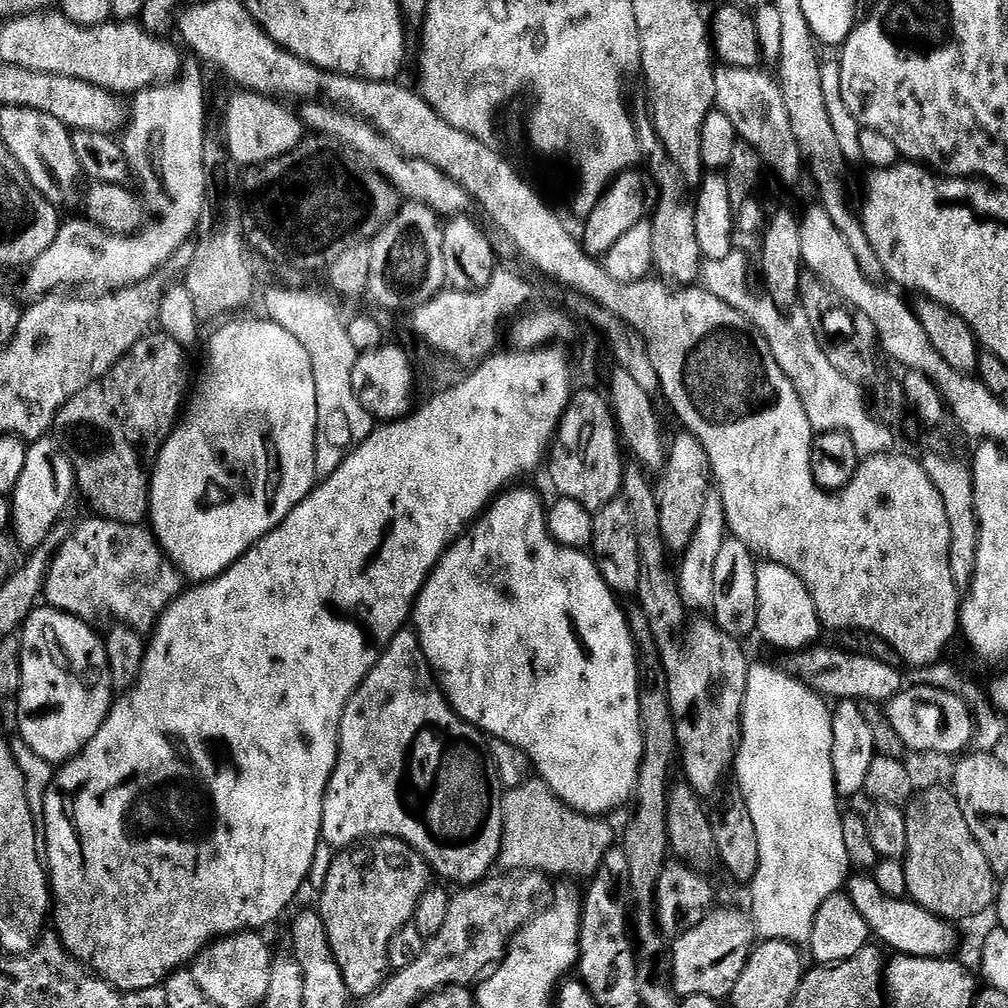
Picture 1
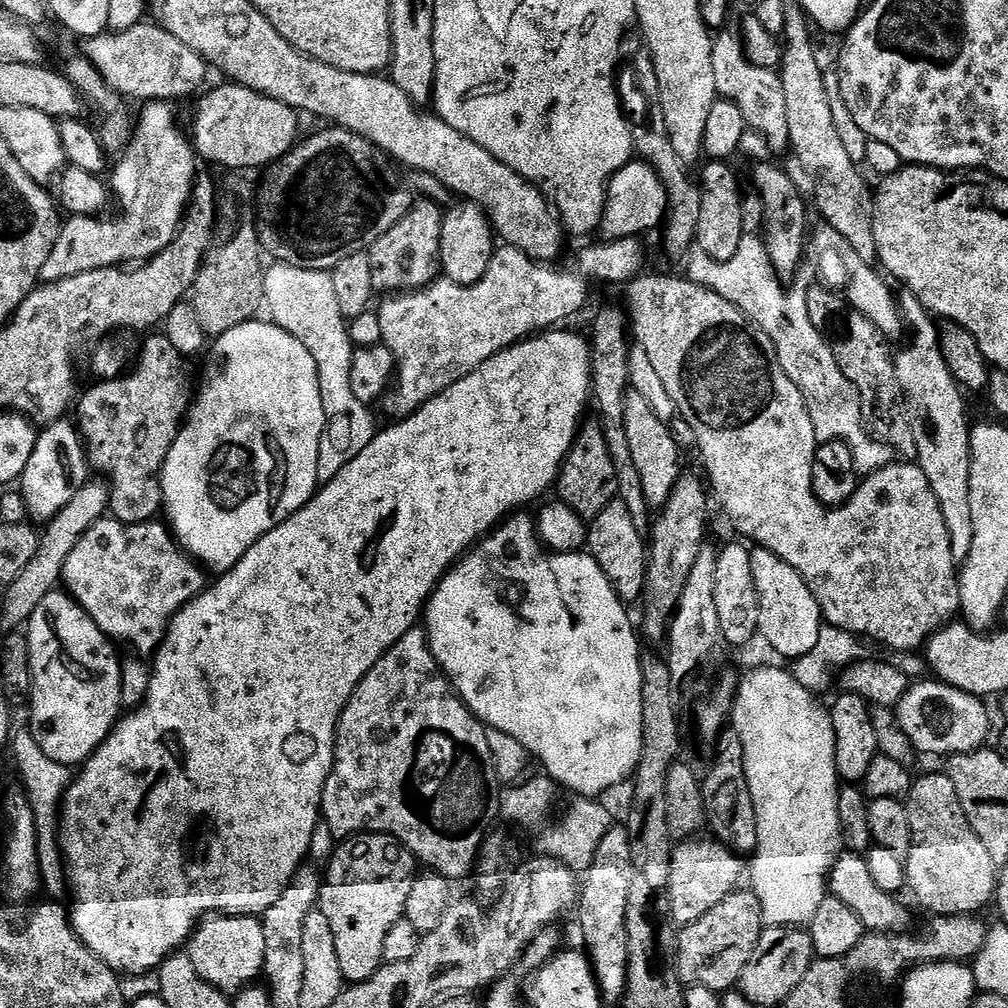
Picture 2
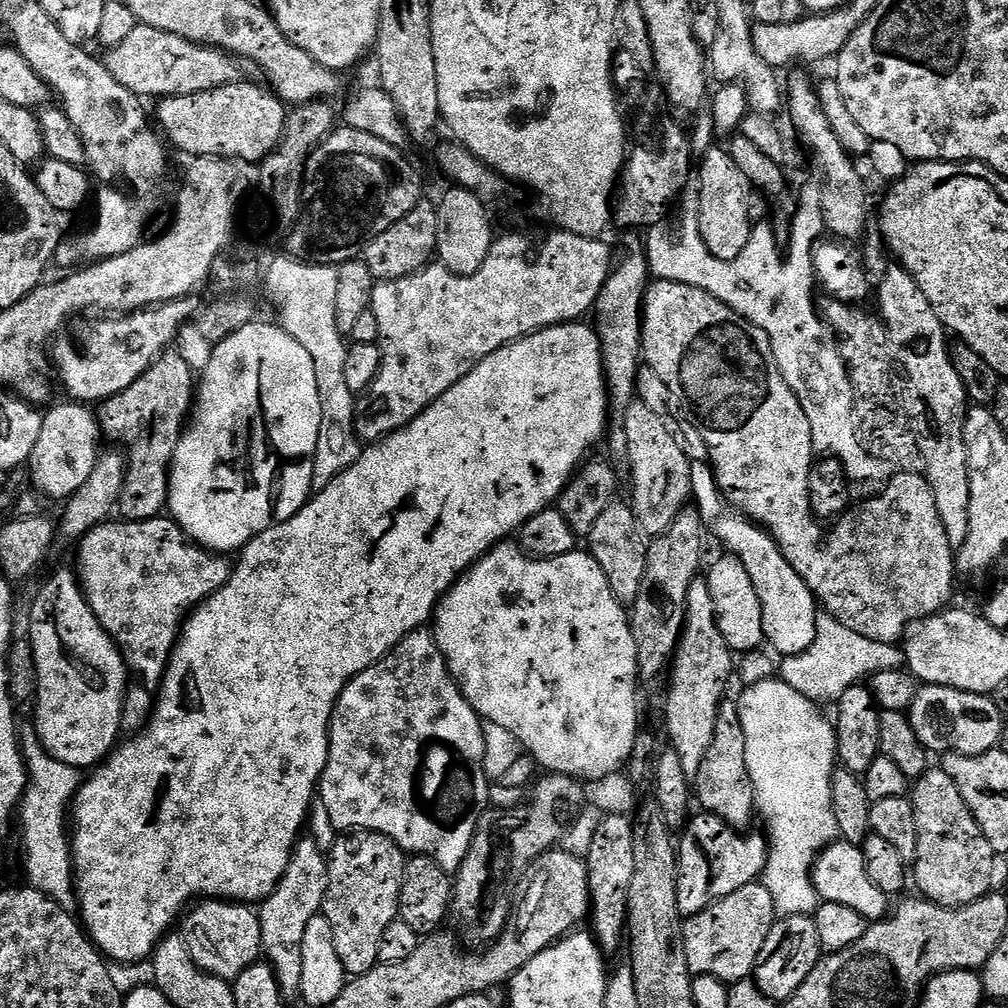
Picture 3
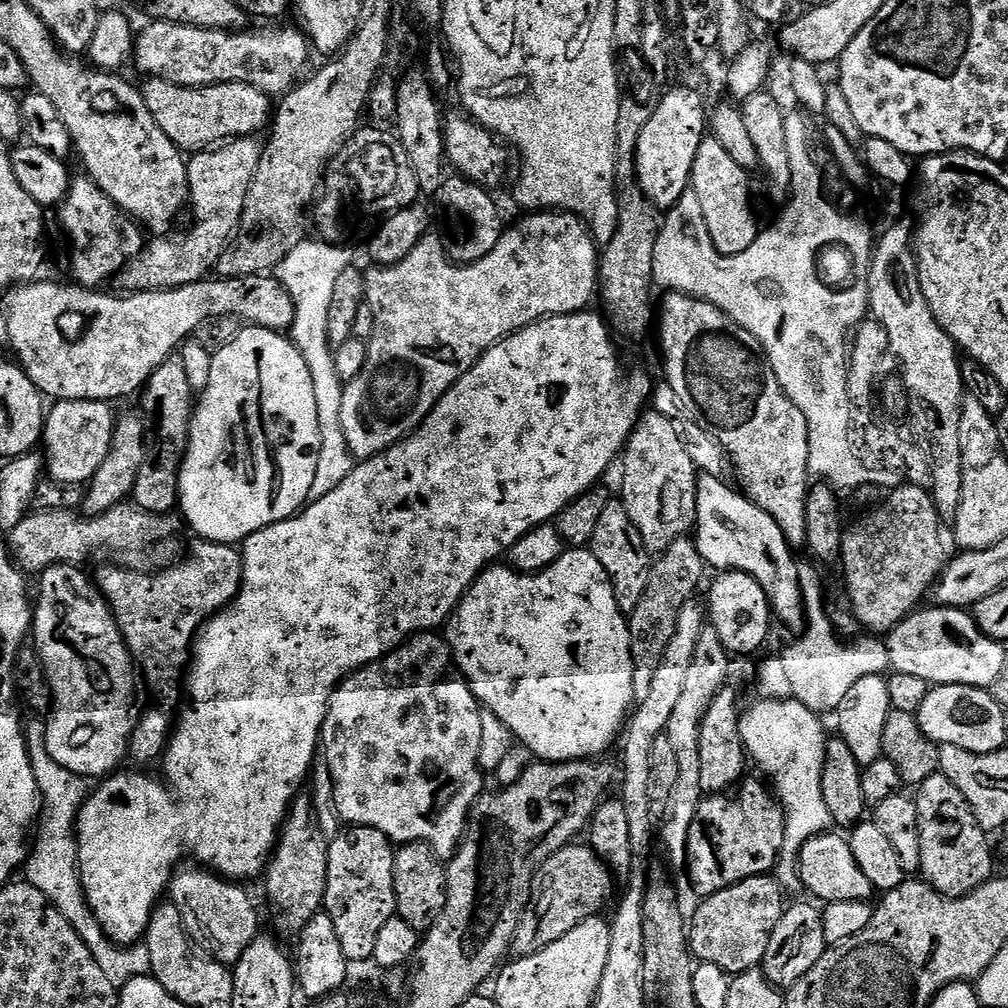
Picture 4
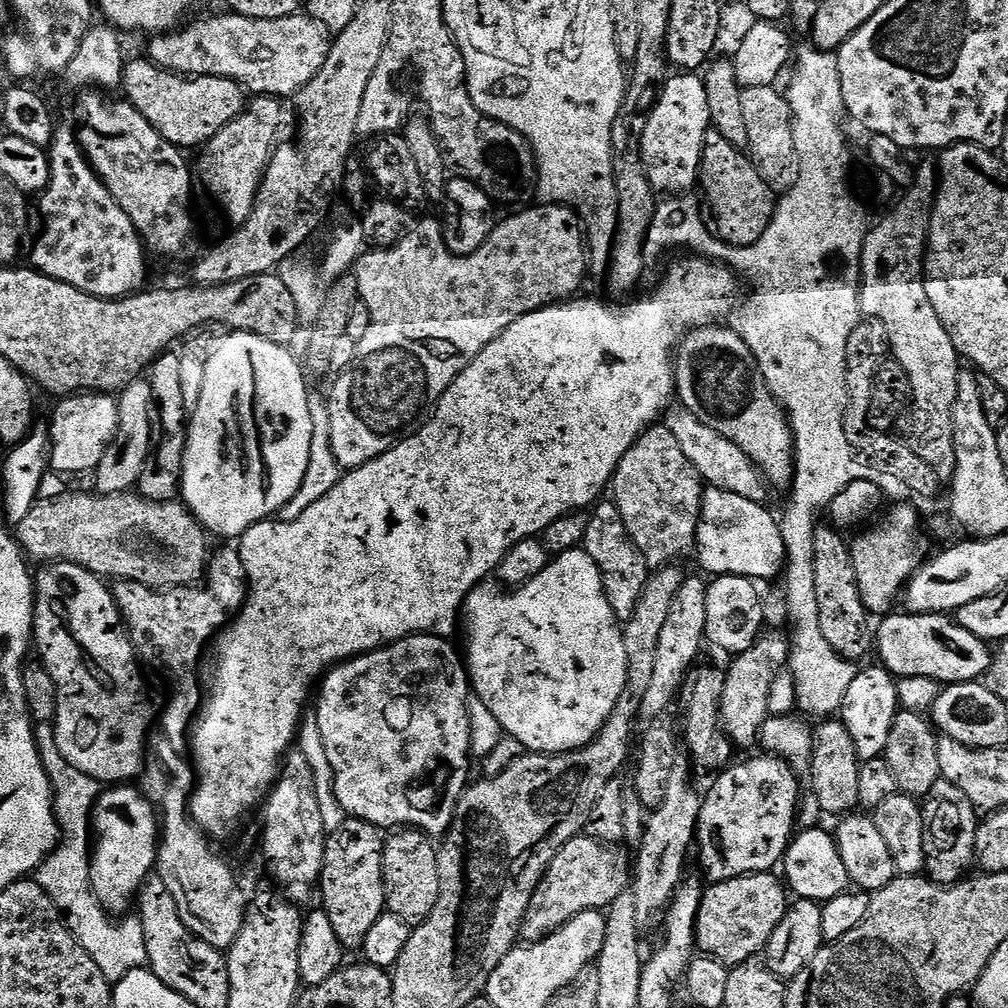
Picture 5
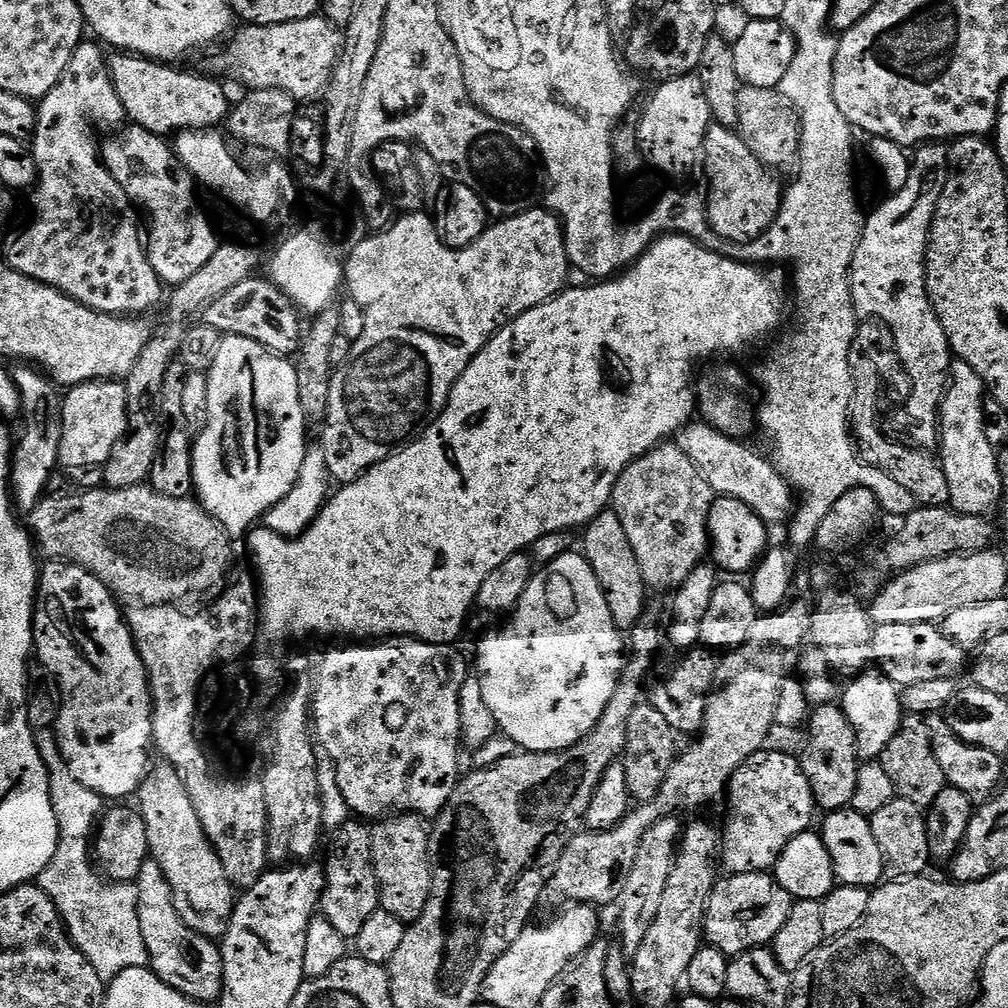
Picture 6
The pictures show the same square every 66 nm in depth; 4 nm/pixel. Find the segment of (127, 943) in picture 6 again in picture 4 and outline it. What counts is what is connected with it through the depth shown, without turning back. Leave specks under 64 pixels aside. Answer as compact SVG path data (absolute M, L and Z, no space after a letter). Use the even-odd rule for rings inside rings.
M32 718L32 721L27 721L26 724L28 757L34 770L34 778L40 787L42 807L28 859L22 865L22 876L24 872L23 879L30 886L42 890L42 894L46 894L46 898L56 907L58 914L62 914L62 918L66 918L66 922L74 926L78 938L82 938L90 954L94 954L94 962L98 962L102 974L106 974L106 978L110 978L112 984L123 986L134 978L152 975L150 950L144 942L125 946L109 940L98 918L94 918L90 910L80 881L80 859L76 845L76 819L80 817L80 807L90 795L90 784L85 777L66 770L66 766L61 766L59 762L54 762L54 758L50 758L50 750L46 750L47 729L47 723L40 718Z

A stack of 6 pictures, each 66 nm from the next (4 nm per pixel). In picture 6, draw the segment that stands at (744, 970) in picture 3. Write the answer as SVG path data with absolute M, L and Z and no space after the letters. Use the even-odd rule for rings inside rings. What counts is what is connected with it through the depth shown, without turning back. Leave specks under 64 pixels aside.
M751 872L737 876L725 875L723 878L717 879L708 899L708 909L704 911L704 934L707 943L713 948L722 950L722 954L729 958L734 958L751 948L771 945L778 930L782 930L782 926L786 926L786 920L792 913L793 903L788 891L776 881L775 875L768 872Z

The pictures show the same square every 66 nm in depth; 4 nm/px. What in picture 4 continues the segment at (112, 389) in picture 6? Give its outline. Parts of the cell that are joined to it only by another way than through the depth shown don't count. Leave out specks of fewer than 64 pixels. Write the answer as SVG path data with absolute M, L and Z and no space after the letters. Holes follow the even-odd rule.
M58 400L47 409L42 437L46 476L60 484L87 485L106 458L114 427L113 405L102 400Z

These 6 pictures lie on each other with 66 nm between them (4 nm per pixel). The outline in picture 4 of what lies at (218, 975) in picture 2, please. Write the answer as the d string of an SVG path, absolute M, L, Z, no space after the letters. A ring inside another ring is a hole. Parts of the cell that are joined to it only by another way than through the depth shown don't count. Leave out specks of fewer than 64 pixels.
M200 866L181 867L172 877L170 900L182 914L182 923L192 943L219 964L235 966L254 942L260 928L256 904L248 897L247 887L225 880Z

